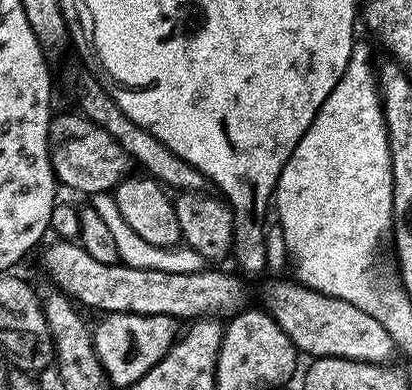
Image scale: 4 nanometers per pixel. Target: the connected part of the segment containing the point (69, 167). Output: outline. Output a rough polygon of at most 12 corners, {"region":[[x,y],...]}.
{"region":[[80,112],[49,123],[58,183],[102,196],[130,173],[129,154]]}

